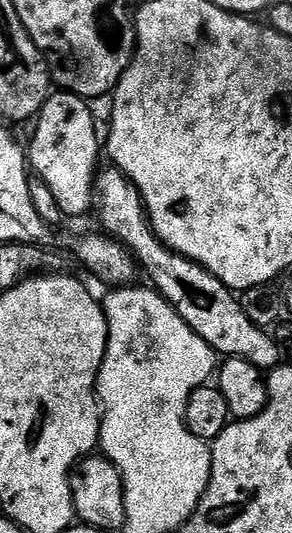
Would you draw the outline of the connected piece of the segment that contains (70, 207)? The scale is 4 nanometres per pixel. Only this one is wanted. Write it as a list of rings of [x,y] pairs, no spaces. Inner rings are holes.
[[[53,92],[34,119],[36,131],[32,134],[30,166],[35,177],[50,188],[65,216],[87,215],[94,206],[96,161],[100,154],[102,158],[102,134],[96,131],[96,118],[88,106],[91,105],[77,94]]]

